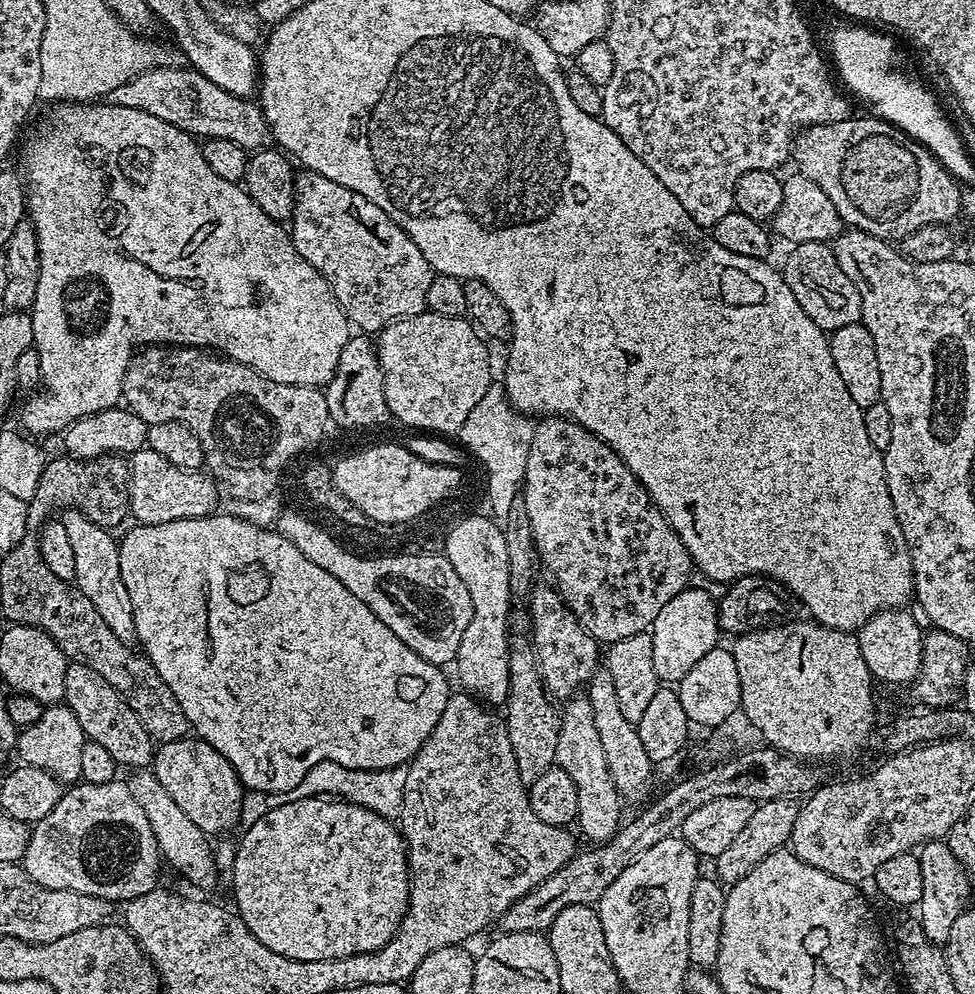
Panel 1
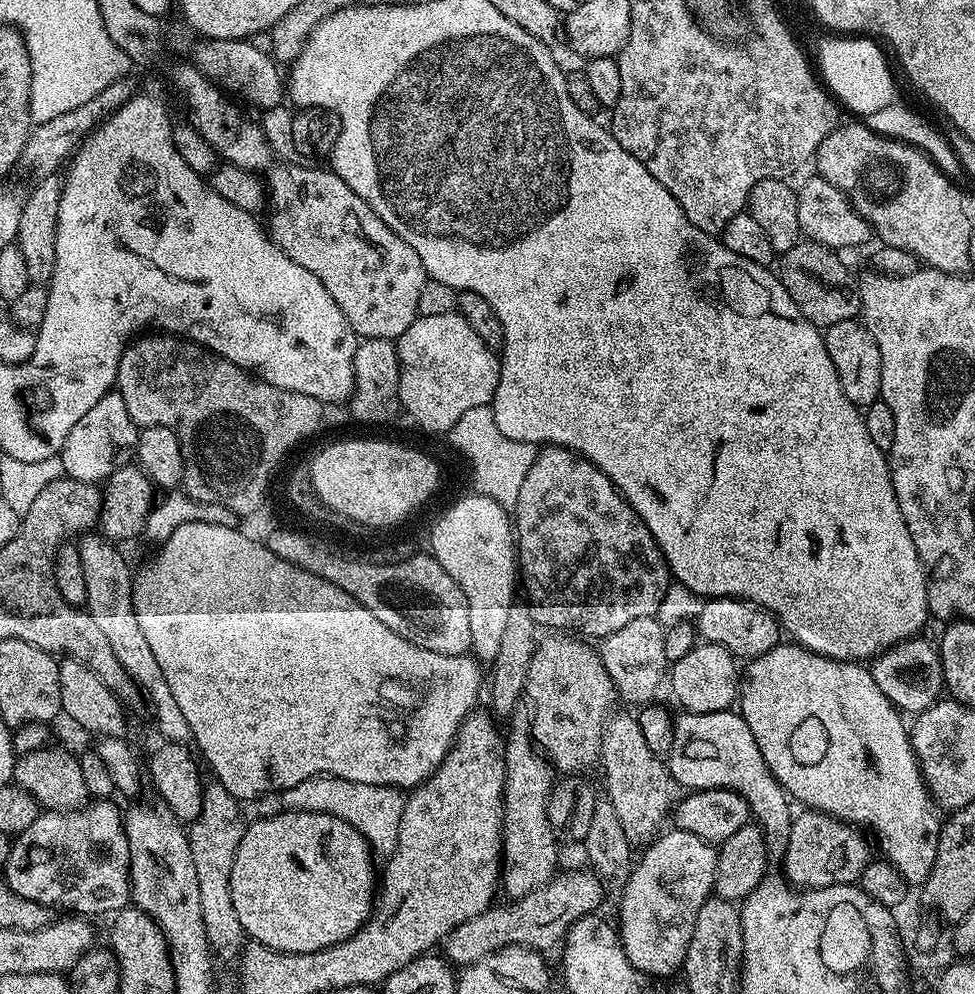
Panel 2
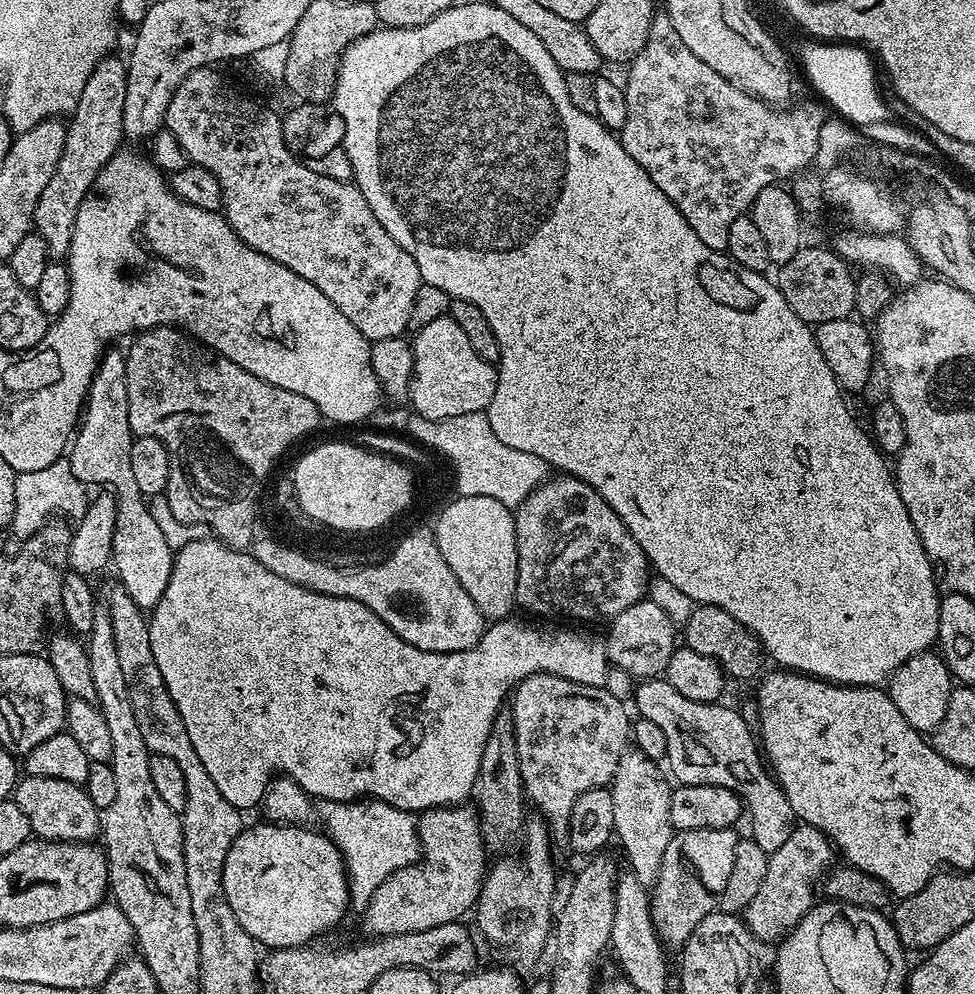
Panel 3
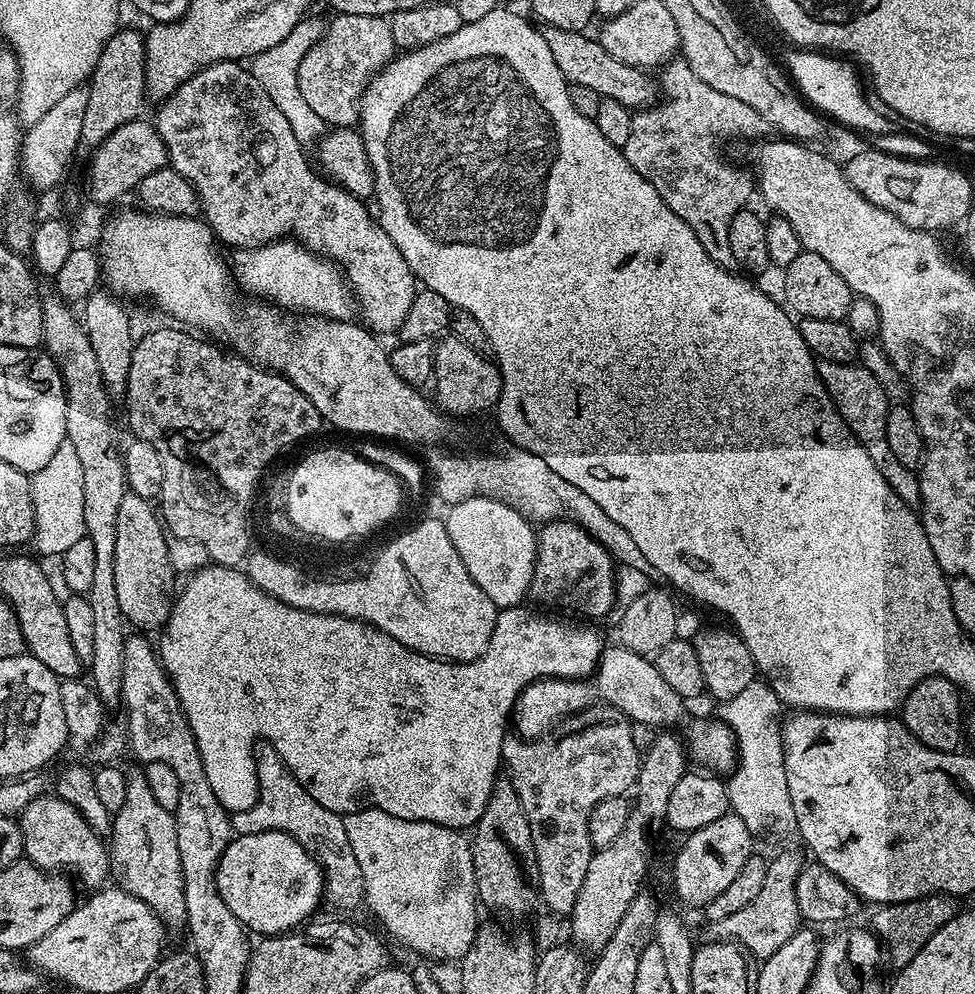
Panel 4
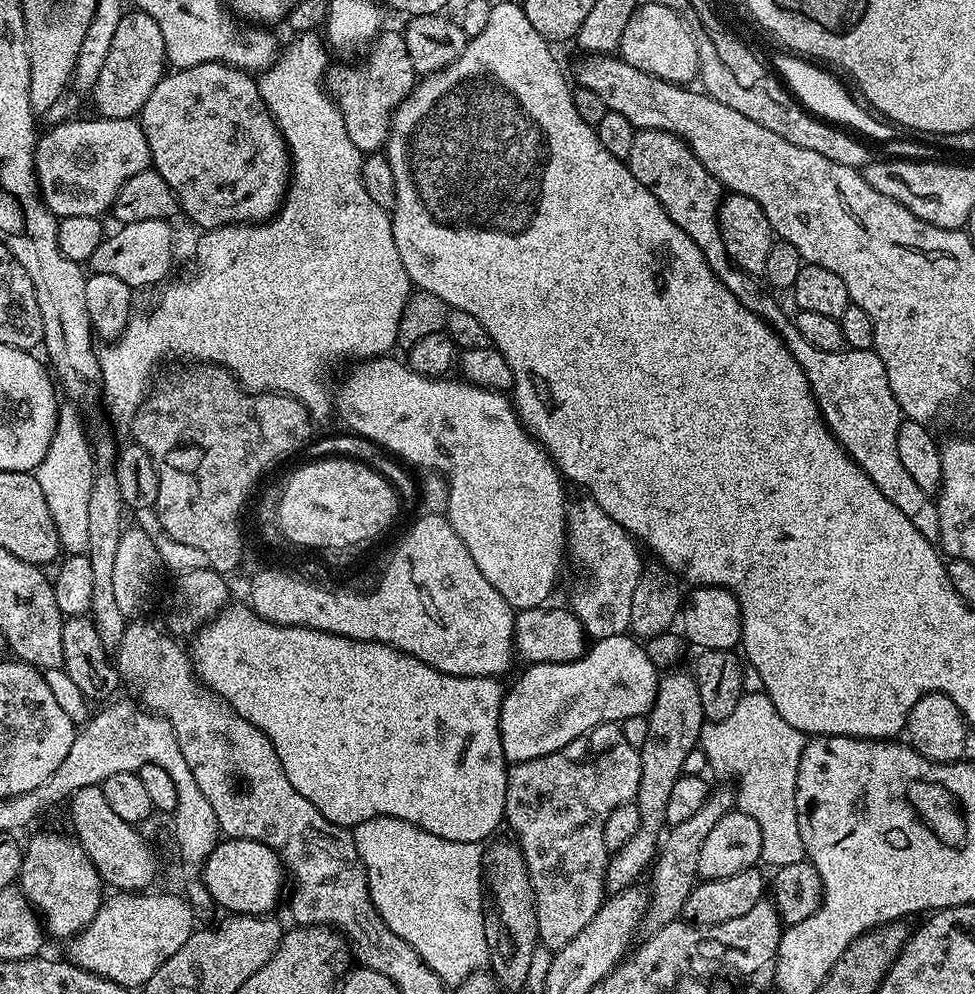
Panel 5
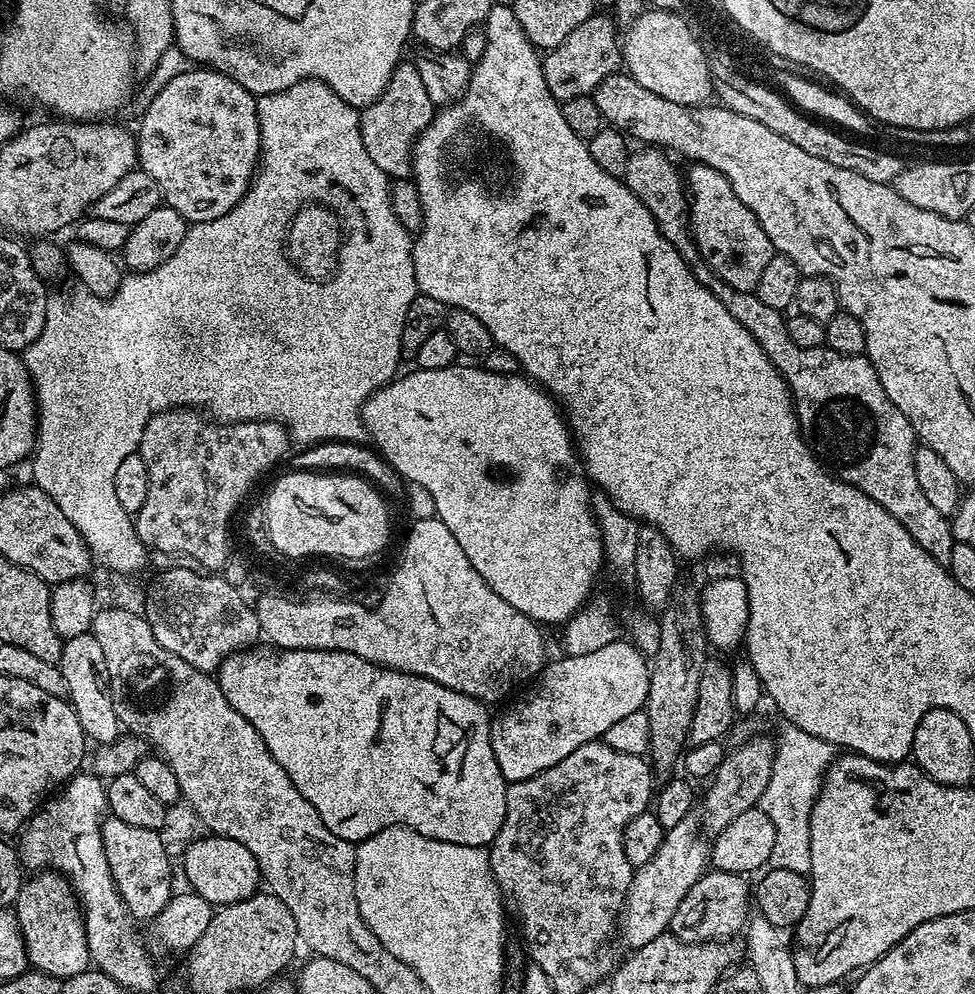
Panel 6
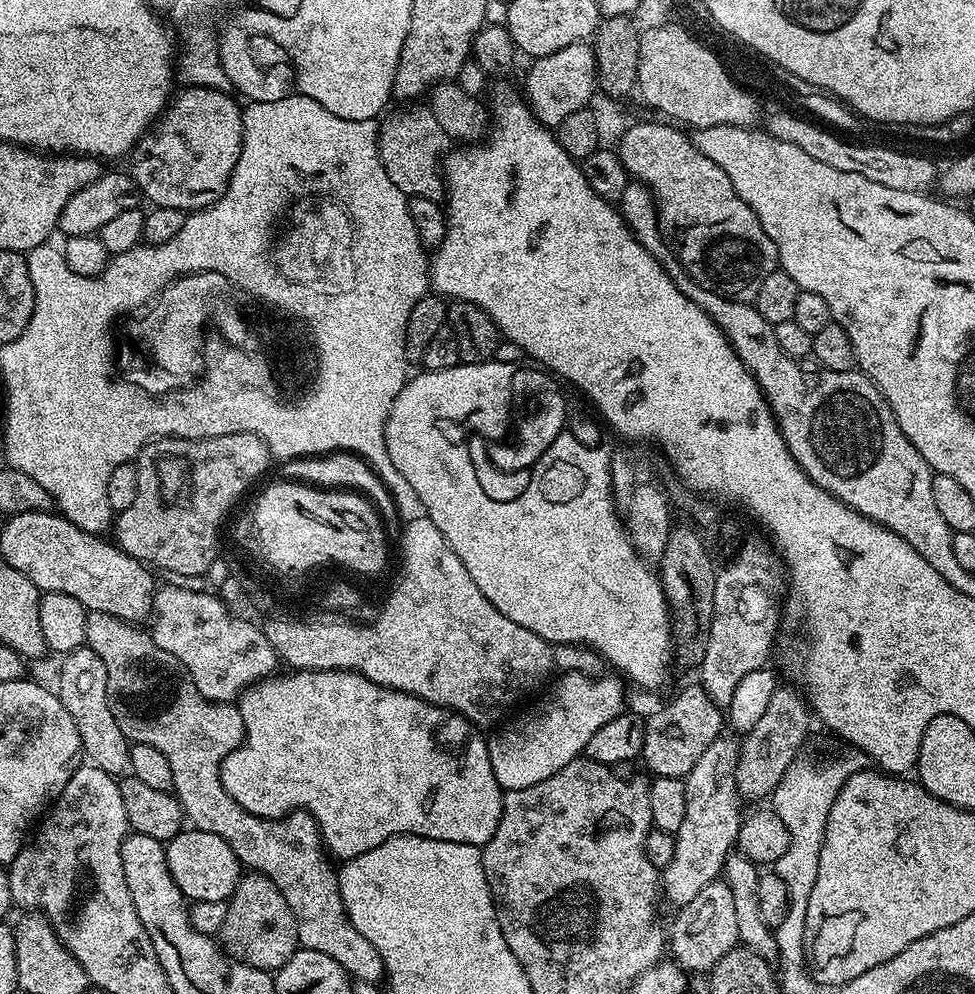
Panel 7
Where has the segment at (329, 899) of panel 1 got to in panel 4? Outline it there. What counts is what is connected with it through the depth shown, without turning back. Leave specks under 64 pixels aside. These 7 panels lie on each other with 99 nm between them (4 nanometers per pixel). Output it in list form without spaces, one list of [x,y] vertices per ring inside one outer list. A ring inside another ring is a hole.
[[[259,832],[258,834],[236,836],[229,842],[216,867],[216,885],[218,886],[218,894],[222,894],[222,902],[226,902],[226,906],[230,906],[230,914],[234,914],[234,918],[238,918],[238,922],[244,925],[249,933],[260,932],[261,937],[283,936],[284,933],[301,927],[315,913],[312,911],[319,906],[320,900],[322,901],[324,896],[324,871],[320,869],[320,864],[313,858],[312,853],[306,851],[297,840],[290,838],[290,834],[285,832]]]

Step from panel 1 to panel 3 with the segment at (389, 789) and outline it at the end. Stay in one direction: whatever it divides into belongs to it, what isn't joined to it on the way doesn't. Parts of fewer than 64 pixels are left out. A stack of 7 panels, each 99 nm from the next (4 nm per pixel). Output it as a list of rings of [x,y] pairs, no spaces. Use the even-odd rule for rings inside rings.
[[[361,798],[359,800],[321,800],[318,804],[318,818],[324,822],[323,829],[327,832],[327,835],[332,837],[332,841],[338,846],[338,850],[342,855],[344,855],[344,866],[346,869],[346,875],[349,879],[348,882],[348,899],[350,901],[351,907],[357,910],[363,910],[367,908],[370,898],[374,894],[374,890],[378,890],[378,886],[382,886],[382,882],[386,882],[386,878],[393,876],[398,870],[402,870],[406,866],[417,863],[419,861],[420,855],[420,835],[416,829],[417,817],[411,812],[406,810],[398,810],[394,806],[390,806],[386,802],[381,800],[374,800],[371,798]]]

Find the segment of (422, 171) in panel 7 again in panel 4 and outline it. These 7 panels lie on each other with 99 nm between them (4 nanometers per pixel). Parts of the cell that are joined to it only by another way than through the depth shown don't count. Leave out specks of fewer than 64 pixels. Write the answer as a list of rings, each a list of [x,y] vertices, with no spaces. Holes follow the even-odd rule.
[[[336,14],[331,18],[333,20],[324,29],[324,37],[309,50],[298,66],[298,90],[302,98],[306,98],[310,110],[314,110],[314,114],[318,114],[325,125],[332,128],[356,128],[360,115],[360,97],[376,74],[384,71],[384,67],[397,55],[398,49],[388,20],[383,16]]]

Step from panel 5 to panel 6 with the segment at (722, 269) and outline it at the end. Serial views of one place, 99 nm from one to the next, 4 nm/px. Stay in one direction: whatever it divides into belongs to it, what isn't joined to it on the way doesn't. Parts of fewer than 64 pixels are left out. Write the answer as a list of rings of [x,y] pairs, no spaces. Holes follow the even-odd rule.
[[[644,146],[641,152],[633,151],[626,162],[626,174],[622,178],[627,188],[644,203],[646,210],[656,220],[662,234],[672,243],[674,250],[682,254],[682,258],[693,270],[705,267],[706,261],[700,255],[691,235],[688,209],[690,197],[686,191],[686,180],[674,165],[671,164],[669,153],[655,146]],[[715,275],[711,277],[710,287],[712,293],[718,298],[718,302],[722,302],[722,306],[726,306],[726,310],[730,310],[730,314],[734,314],[734,318],[738,318],[738,322],[742,322],[742,326],[746,326],[746,330],[750,330],[754,342],[758,342],[758,346],[762,346],[766,358],[770,358],[772,365],[784,376],[784,380],[788,384],[788,389],[792,391],[792,398],[796,406],[796,417],[800,419],[800,431],[804,433],[805,440],[811,442],[810,447],[816,453],[817,457],[821,461],[826,462],[827,467],[831,469],[839,480],[844,480],[850,486],[862,490],[862,494],[874,498],[874,502],[878,502],[878,506],[882,506],[882,510],[894,514],[894,518],[898,518],[898,522],[902,522],[902,526],[906,526],[906,530],[910,530],[910,538],[914,538],[918,542],[918,546],[922,546],[922,550],[926,550],[926,554],[930,554],[930,558],[934,558],[938,563],[947,566],[950,562],[950,552],[954,543],[949,517],[938,514],[936,507],[930,506],[929,500],[922,494],[922,490],[918,486],[918,477],[914,474],[914,454],[918,447],[916,431],[910,426],[906,414],[902,414],[902,410],[898,410],[898,406],[894,406],[894,402],[890,402],[886,390],[882,390],[882,382],[878,378],[874,366],[868,361],[867,355],[843,356],[827,346],[823,348],[803,348],[802,346],[797,346],[794,338],[790,338],[788,322],[785,313],[781,309],[774,306],[766,306],[766,302],[759,300],[755,292],[739,292],[738,290],[734,290],[729,284],[722,282],[722,278],[718,278]]]

